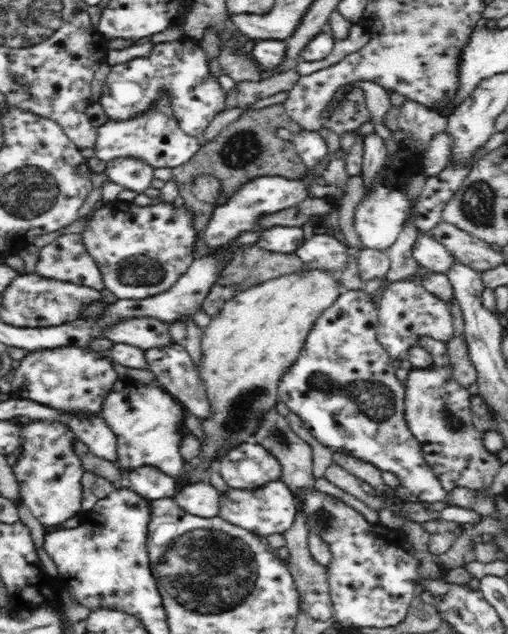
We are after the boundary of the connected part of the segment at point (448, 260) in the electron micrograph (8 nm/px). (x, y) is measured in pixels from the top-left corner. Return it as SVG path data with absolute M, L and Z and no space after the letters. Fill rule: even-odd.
M430 234L418 236L412 249L413 257L419 266L428 268L432 273L446 274L456 261L454 255Z

